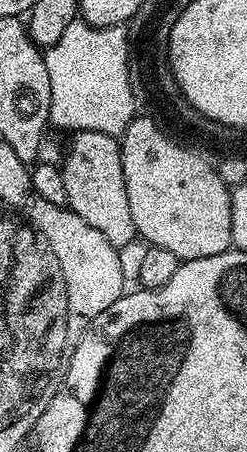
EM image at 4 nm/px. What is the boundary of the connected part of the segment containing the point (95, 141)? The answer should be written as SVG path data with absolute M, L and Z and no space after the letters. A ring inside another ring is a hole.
M79 131L72 136L65 163L60 164L63 185L67 185L67 206L83 217L91 229L99 229L113 247L127 245L138 238L131 218L131 201L127 201L127 181L123 177L121 144L114 136L101 132Z

